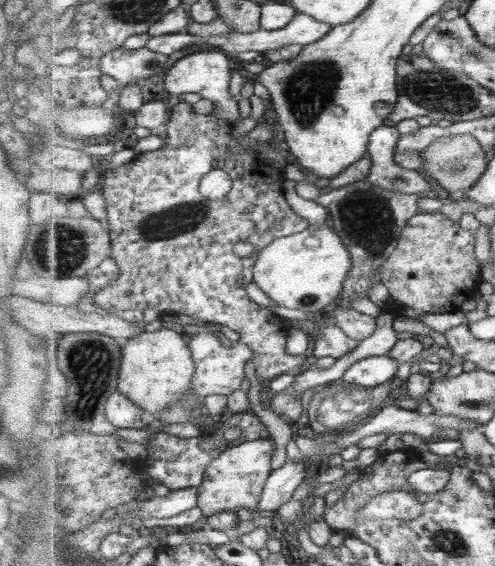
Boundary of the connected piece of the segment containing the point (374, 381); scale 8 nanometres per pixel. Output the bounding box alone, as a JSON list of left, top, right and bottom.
[341,355,400,387]

